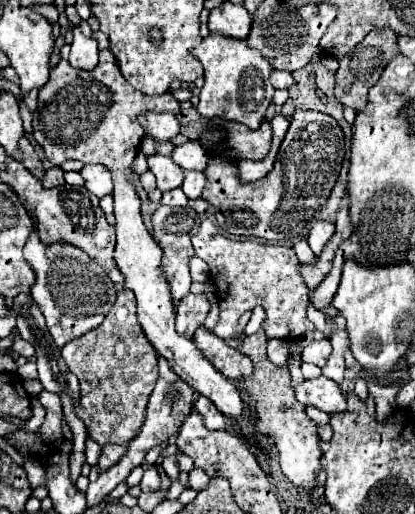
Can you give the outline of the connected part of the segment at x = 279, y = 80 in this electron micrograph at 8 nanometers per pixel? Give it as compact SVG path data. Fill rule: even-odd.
M272 71L270 83L276 89L290 89L292 87L292 75L288 71Z

